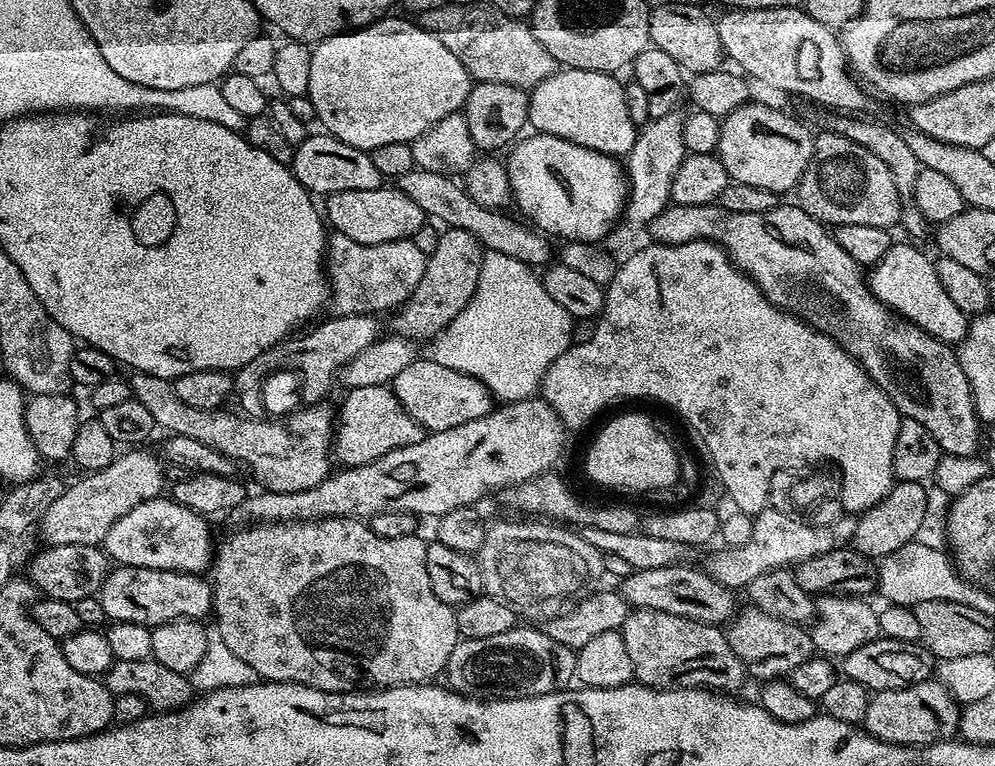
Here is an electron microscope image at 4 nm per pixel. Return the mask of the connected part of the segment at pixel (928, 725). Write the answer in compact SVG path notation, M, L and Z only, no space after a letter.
M929 678L917 684L907 684L904 688L872 692L868 697L862 727L864 731L872 736L877 736L887 744L910 744L913 746L936 744L940 740L947 740L957 735L961 711L961 705L956 703L956 699L946 690L946 686L942 686L940 681L935 678Z

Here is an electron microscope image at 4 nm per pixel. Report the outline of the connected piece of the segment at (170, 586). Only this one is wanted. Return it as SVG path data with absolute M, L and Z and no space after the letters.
M116 566L98 589L102 610L109 621L155 626L171 620L199 620L212 612L212 585L203 575L153 568Z

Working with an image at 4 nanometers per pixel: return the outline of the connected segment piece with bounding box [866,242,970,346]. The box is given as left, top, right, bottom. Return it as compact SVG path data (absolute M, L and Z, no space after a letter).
M893 242L890 250L871 269L872 277L866 283L876 295L876 299L888 305L897 317L910 324L916 324L926 330L934 338L949 346L959 345L968 332L969 317L964 315L954 301L942 290L942 282L938 282L936 265L924 252L919 252L912 244Z

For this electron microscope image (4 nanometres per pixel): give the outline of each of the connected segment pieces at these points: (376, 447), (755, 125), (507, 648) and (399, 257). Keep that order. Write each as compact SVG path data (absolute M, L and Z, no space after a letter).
M389 385L358 386L347 389L343 394L344 401L340 404L340 412L338 408L338 419L334 424L331 450L337 465L353 468L369 464L382 454L390 454L390 450L422 442L426 435L426 429L414 418L410 418L410 414L406 414L402 402L398 402Z
M749 102L720 120L716 152L733 181L746 182L746 186L762 186L762 190L777 194L791 193L812 160L813 139L813 133L808 133L802 121L768 104Z
M517 626L488 638L461 639L450 654L446 669L447 687L464 696L474 696L482 700L513 700L519 696L541 696L559 692L564 684L576 675L576 653L553 638L551 631L543 632L540 628L523 628Z
M333 231L326 240L326 284L330 289L330 304L337 308L340 316L381 314L386 308L399 309L405 300L411 298L418 282L422 282L422 274L427 266L428 257L418 250L418 246L414 246L412 239L363 244L346 238L346 234Z

